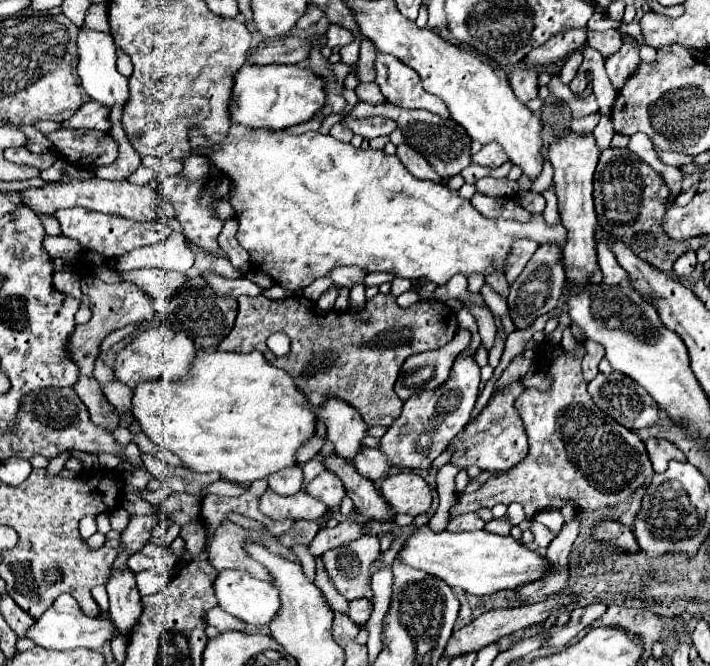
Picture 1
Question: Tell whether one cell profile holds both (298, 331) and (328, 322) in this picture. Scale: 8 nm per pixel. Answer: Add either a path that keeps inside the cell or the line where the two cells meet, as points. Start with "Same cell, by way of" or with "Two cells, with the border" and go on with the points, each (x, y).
Same cell, by way of (316, 332)

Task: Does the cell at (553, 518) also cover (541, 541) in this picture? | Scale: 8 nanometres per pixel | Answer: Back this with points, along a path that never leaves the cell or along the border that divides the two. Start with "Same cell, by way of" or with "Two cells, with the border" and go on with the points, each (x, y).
Two cells, with the border (533, 521), (539, 521), (540, 523), (543, 523), (544, 525), (546, 525), (546, 527), (551, 528), (551, 530), (556, 535)

